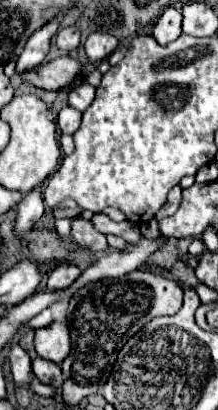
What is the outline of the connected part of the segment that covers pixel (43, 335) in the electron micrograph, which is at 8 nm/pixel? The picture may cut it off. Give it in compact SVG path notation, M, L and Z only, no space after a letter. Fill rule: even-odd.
M51 323L35 331L35 351L47 361L61 363L71 351L69 329L63 323Z

